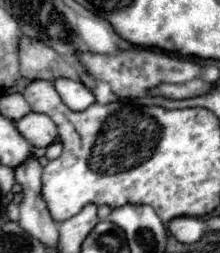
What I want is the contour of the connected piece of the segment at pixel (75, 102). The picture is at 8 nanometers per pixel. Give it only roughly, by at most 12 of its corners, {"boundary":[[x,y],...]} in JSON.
{"boundary":[[54,80],[60,98],[72,110],[96,100],[82,82]]}

